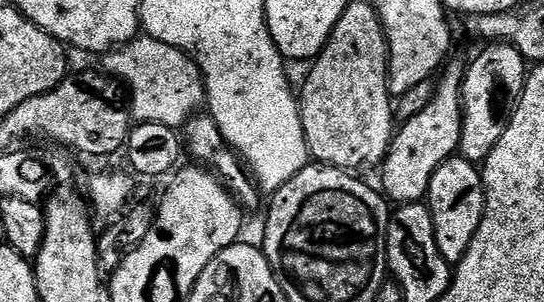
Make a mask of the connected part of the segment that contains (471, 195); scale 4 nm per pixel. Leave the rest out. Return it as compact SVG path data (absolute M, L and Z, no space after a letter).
M460 155L448 157L431 175L431 187L427 204L435 223L435 243L439 243L439 255L451 267L455 267L467 255L475 231L485 214L485 178L474 162Z

